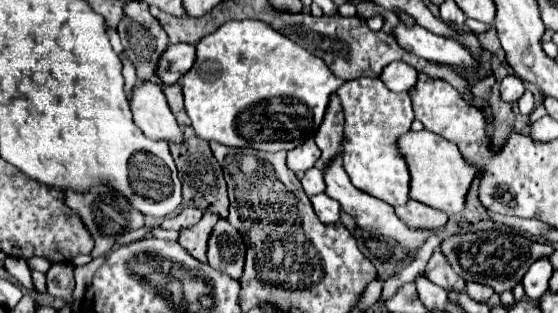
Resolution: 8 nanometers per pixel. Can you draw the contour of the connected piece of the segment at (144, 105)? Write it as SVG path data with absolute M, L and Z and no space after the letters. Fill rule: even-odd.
M142 82L132 90L130 110L136 126L152 140L180 142L182 128L176 124L174 114L168 108L166 96L154 82Z

